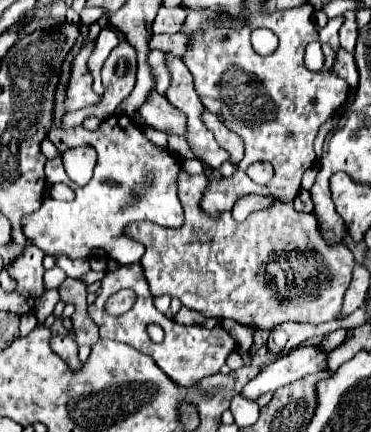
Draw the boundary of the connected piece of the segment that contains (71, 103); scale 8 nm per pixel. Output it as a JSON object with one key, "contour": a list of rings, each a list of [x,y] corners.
{"contour":[[[93,43],[83,47],[71,63],[69,83],[65,87],[65,111],[77,111],[81,107],[89,107],[99,101],[99,95],[95,95],[93,91],[93,79],[87,71],[87,59],[91,55],[91,49]]]}

